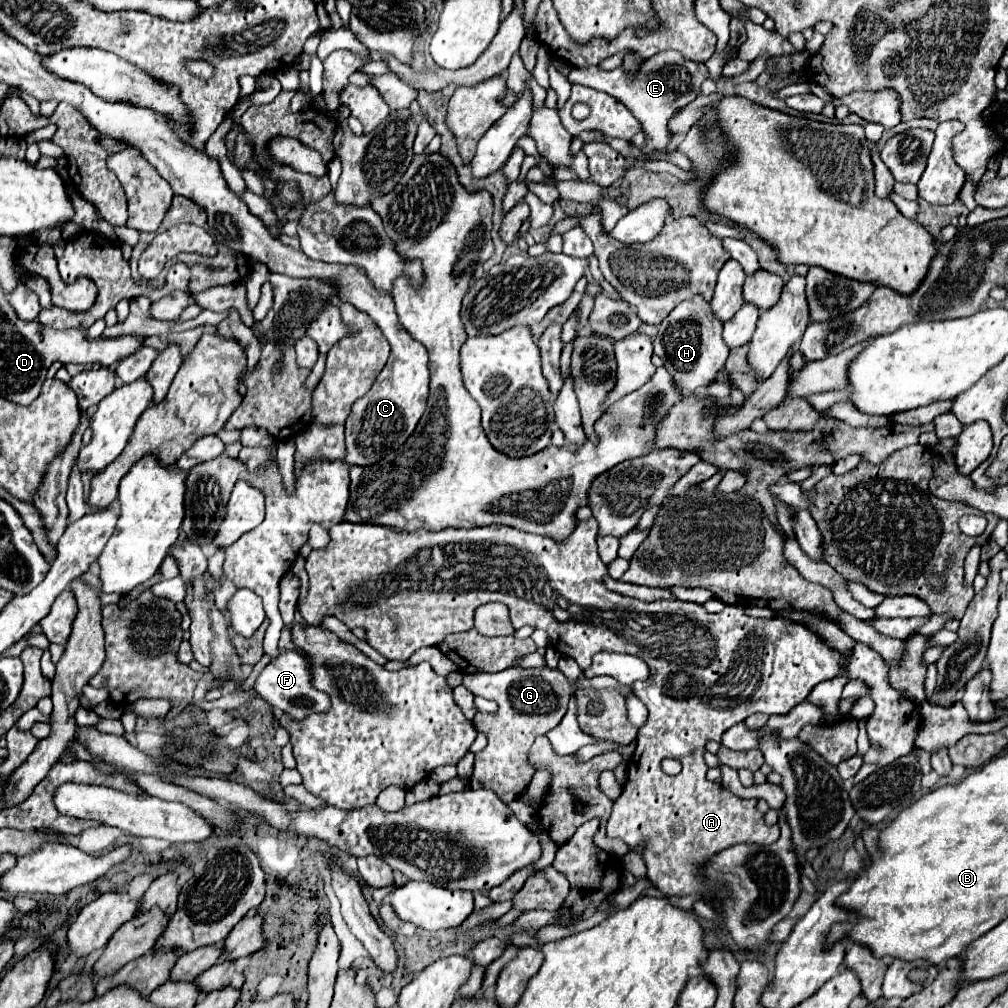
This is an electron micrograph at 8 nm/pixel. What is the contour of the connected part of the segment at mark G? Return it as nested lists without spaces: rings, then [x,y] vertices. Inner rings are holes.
[[[515,666],[493,674],[485,672],[463,674],[463,684],[473,694],[481,694],[483,698],[491,698],[499,704],[497,714],[479,714],[473,718],[475,728],[483,730],[489,742],[481,752],[475,754],[475,768],[469,786],[493,790],[505,804],[511,804],[529,786],[535,770],[527,764],[527,752],[537,736],[547,734],[561,722],[561,718],[567,712],[573,688],[595,688],[595,690],[617,688],[625,698],[629,698],[631,692],[629,686],[623,686],[609,676],[595,676],[595,678],[581,676],[577,682],[571,682],[563,672],[547,666],[527,670]]]

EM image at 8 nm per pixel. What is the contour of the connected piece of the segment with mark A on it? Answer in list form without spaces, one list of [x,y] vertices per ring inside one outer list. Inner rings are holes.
[[[573,516],[575,520],[575,530],[571,532],[571,536],[567,536],[565,540],[553,540],[549,536],[537,536],[537,534],[525,534],[525,532],[519,532],[515,528],[509,528],[509,526],[497,526],[497,524],[491,524],[491,526],[475,526],[475,528],[443,528],[439,532],[429,532],[429,530],[415,530],[415,532],[401,532],[401,530],[395,530],[391,526],[381,526],[381,524],[351,524],[351,522],[339,522],[335,526],[331,526],[329,530],[329,536],[331,536],[331,542],[323,548],[323,550],[313,550],[311,556],[305,560],[305,570],[309,574],[309,596],[305,598],[303,604],[299,604],[299,610],[303,614],[303,618],[313,624],[313,626],[319,626],[321,618],[325,614],[335,614],[341,622],[345,622],[349,628],[355,628],[355,626],[361,626],[367,630],[367,642],[379,650],[385,658],[389,660],[407,660],[415,650],[423,648],[423,646],[437,646],[445,640],[445,636],[449,634],[455,634],[455,632],[465,632],[465,630],[471,630],[473,628],[473,612],[477,606],[481,604],[487,604],[487,602],[503,602],[505,606],[509,606],[509,618],[511,618],[511,624],[513,628],[523,628],[523,626],[533,626],[533,628],[541,628],[549,634],[549,640],[553,644],[553,648],[563,654],[563,656],[569,656],[573,658],[581,670],[587,670],[591,666],[591,658],[593,654],[597,652],[627,652],[629,654],[633,652],[633,656],[639,656],[641,660],[647,662],[649,670],[651,670],[651,678],[646,681],[637,681],[633,684],[633,692],[635,696],[647,706],[649,710],[649,718],[647,718],[647,724],[643,728],[639,728],[639,736],[637,736],[637,748],[633,752],[633,756],[627,760],[627,784],[621,792],[621,796],[613,802],[613,812],[611,812],[611,818],[607,822],[607,836],[609,838],[621,838],[631,850],[635,850],[647,864],[647,878],[653,880],[653,884],[667,896],[689,896],[689,894],[703,894],[709,888],[707,884],[707,878],[703,874],[703,868],[705,864],[721,850],[729,848],[729,846],[735,846],[735,844],[759,844],[759,846],[767,846],[767,844],[773,844],[777,842],[779,838],[779,824],[773,824],[773,826],[767,826],[763,822],[763,814],[755,810],[755,802],[757,800],[743,800],[735,794],[731,794],[729,790],[725,790],[721,784],[715,784],[715,782],[709,782],[705,778],[709,766],[705,764],[703,760],[703,750],[705,750],[705,742],[707,740],[721,740],[721,734],[735,726],[737,722],[743,722],[747,716],[755,714],[755,712],[765,712],[765,714],[783,714],[787,712],[789,708],[793,708],[795,704],[803,702],[807,698],[807,694],[811,692],[811,688],[819,682],[835,678],[835,676],[841,676],[841,674],[847,674],[849,678],[859,678],[863,680],[867,686],[869,686],[869,696],[871,700],[875,702],[875,710],[869,714],[867,718],[867,732],[869,732],[869,738],[873,744],[877,744],[877,748],[871,748],[867,754],[865,754],[865,764],[877,764],[877,766],[885,766],[885,764],[891,764],[895,758],[903,756],[903,754],[909,754],[915,746],[915,738],[919,734],[919,722],[921,722],[921,712],[919,712],[919,704],[915,704],[913,700],[909,700],[907,696],[903,696],[899,690],[895,690],[891,684],[889,684],[889,674],[887,674],[887,664],[885,660],[881,658],[879,652],[875,652],[871,646],[863,644],[863,642],[855,642],[849,658],[845,654],[841,654],[839,650],[831,648],[821,636],[817,636],[809,626],[801,624],[801,622],[793,622],[789,618],[781,618],[781,616],[775,616],[775,618],[753,618],[753,616],[747,616],[743,614],[743,610],[739,606],[727,606],[723,612],[719,614],[709,614],[701,604],[697,602],[683,602],[683,600],[657,600],[657,602],[641,602],[641,600],[635,600],[635,598],[629,598],[629,596],[623,596],[623,594],[617,594],[617,592],[611,592],[605,588],[603,584],[603,576],[608,574],[607,566],[603,564],[603,560],[599,558],[599,552],[597,552],[597,532],[599,532],[599,524],[597,520],[591,516],[589,520],[579,520],[577,516]],[[663,758],[677,758],[681,760],[683,764],[683,770],[677,774],[677,776],[669,776],[661,770],[661,760]]]

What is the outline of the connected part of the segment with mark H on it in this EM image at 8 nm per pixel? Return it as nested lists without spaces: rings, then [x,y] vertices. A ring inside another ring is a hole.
[[[695,294],[689,300],[683,300],[661,324],[657,336],[653,340],[655,354],[665,362],[665,368],[673,374],[675,382],[681,388],[695,390],[699,386],[707,386],[715,380],[717,372],[723,368],[729,348],[723,342],[723,324],[711,312],[711,304],[701,296]]]

